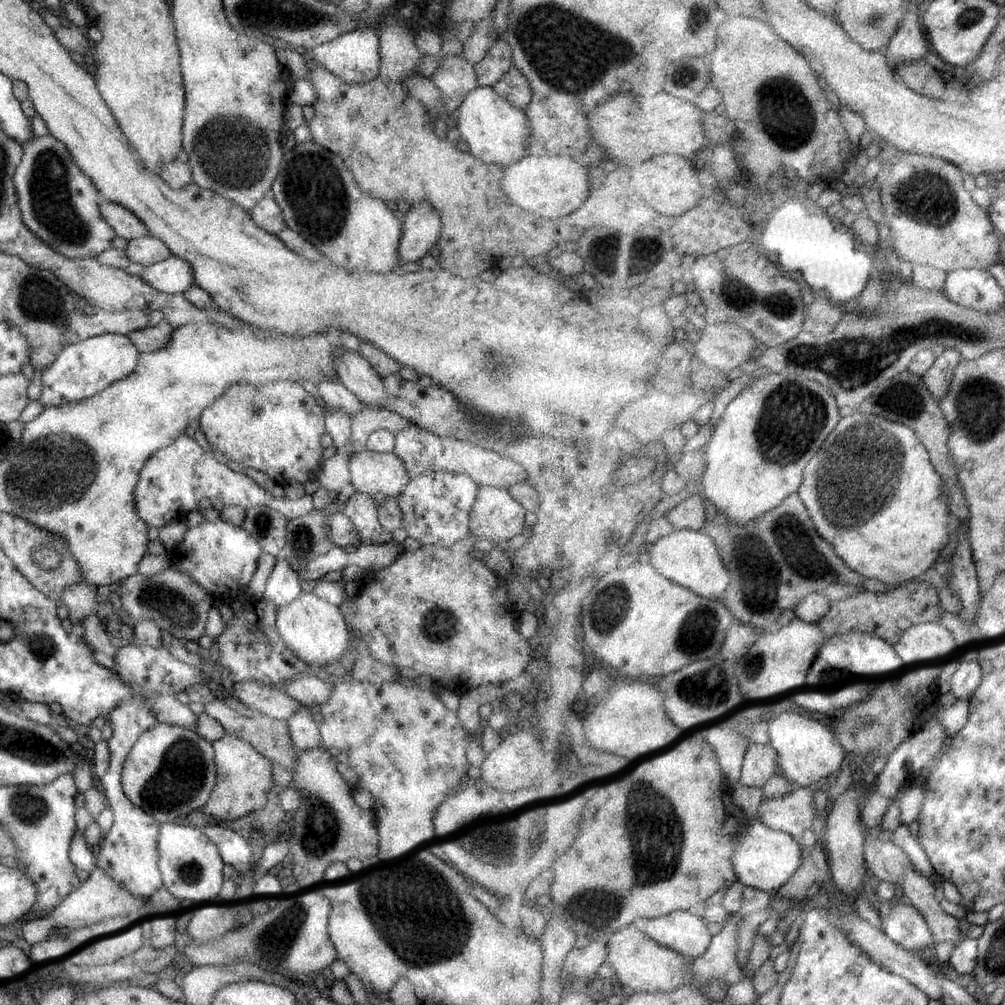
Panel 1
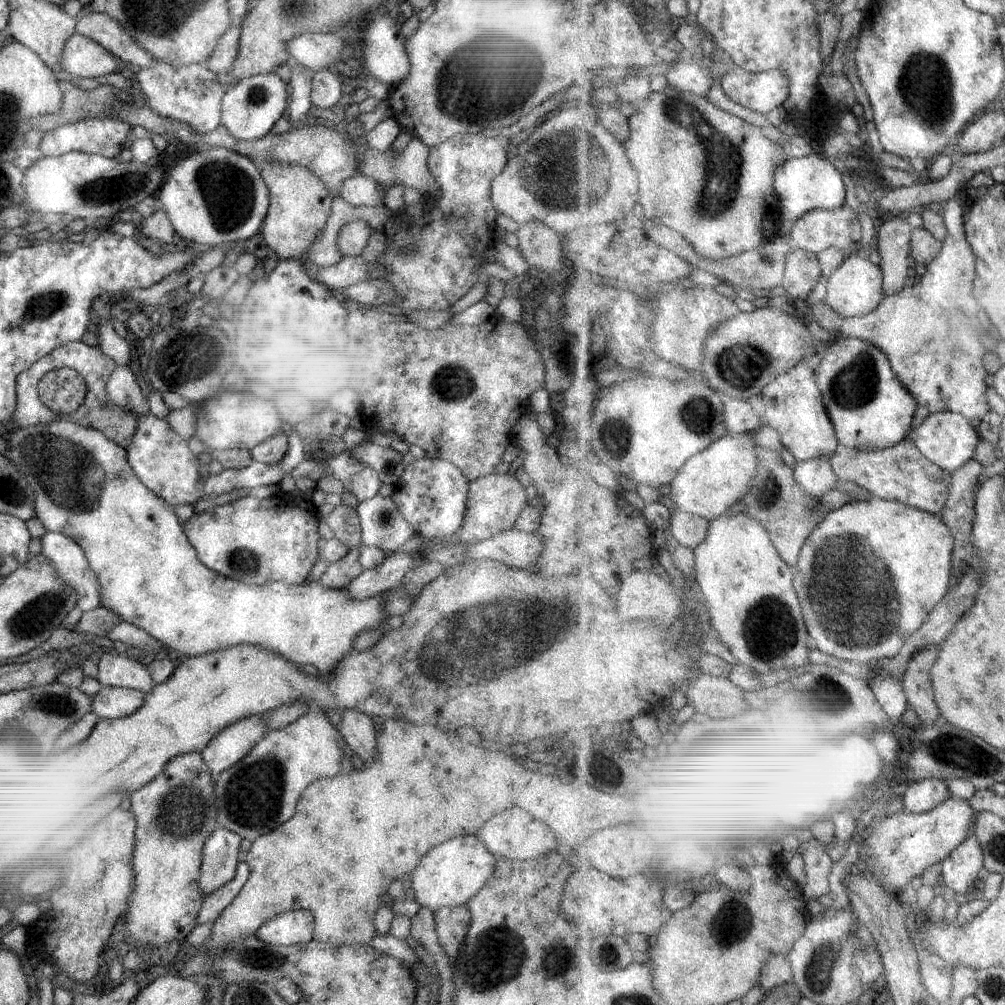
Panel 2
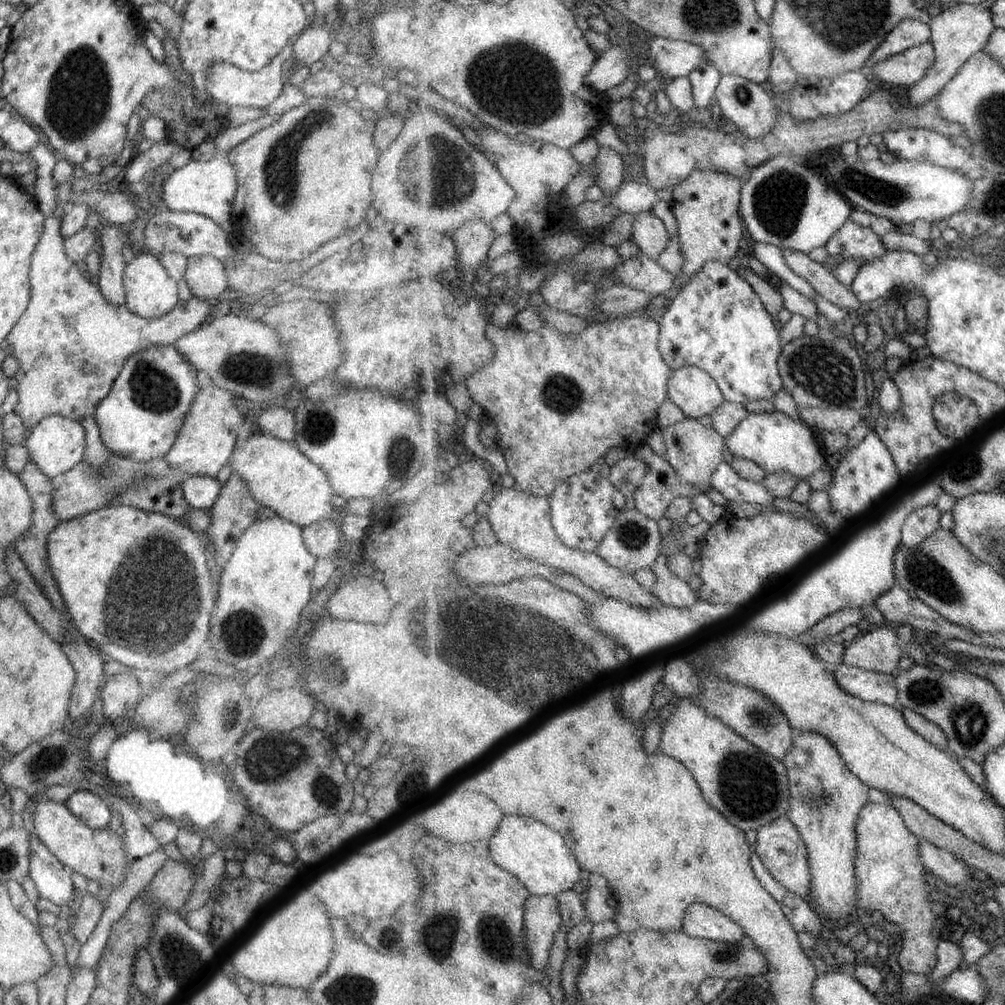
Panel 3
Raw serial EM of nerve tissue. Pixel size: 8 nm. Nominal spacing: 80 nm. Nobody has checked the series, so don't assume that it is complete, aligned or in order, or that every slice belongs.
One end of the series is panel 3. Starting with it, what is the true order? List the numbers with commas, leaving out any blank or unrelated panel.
3, 2, 1

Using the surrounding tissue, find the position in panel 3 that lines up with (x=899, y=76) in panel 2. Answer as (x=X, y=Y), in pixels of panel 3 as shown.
(x=106, y=77)

